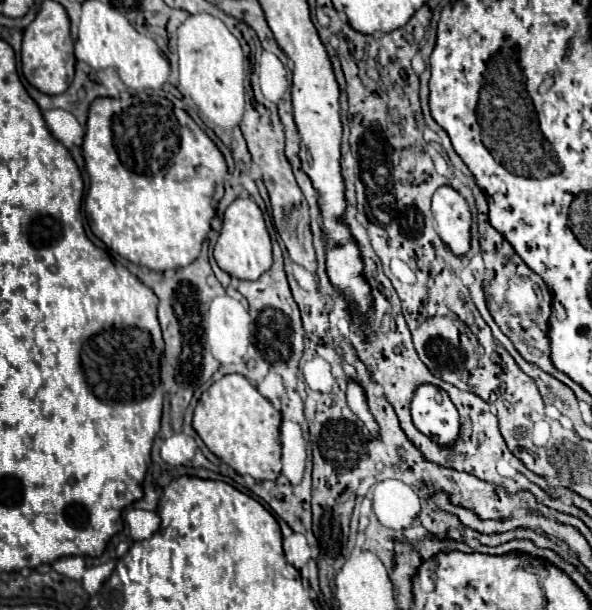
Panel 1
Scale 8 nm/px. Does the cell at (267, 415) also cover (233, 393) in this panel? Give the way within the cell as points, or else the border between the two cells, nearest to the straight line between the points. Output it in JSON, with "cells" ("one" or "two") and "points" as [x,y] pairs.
{"cells":"one","points":[[248,408]]}

